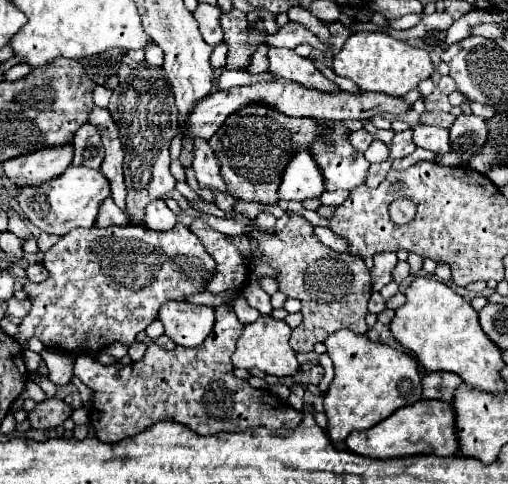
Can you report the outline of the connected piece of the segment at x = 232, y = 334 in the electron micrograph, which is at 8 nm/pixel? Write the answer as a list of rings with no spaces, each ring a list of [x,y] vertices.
[[[218,307],[212,333],[196,349],[176,345],[172,351],[164,351],[150,343],[144,357],[130,365],[100,365],[92,357],[78,357],[74,375],[96,393],[90,411],[96,437],[104,443],[116,443],[164,419],[184,423],[200,435],[246,431],[258,425],[268,429],[294,429],[302,421],[300,411],[292,409],[274,393],[270,395],[266,389],[254,389],[248,381],[234,375],[230,355],[236,349],[242,329],[244,325],[230,307]]]

